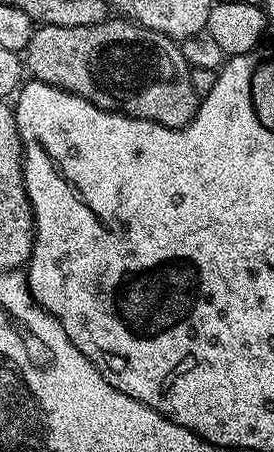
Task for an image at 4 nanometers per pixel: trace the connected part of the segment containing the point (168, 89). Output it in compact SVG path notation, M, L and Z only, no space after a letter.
M109 20L82 28L37 25L27 50L22 54L27 73L37 82L82 96L82 100L90 100L90 104L103 110L115 110L132 118L145 118L166 128L181 130L196 114L198 95L194 92L194 84L190 84L190 67L179 45L168 35L159 34L149 26L137 26L131 20L116 21L120 22Z

